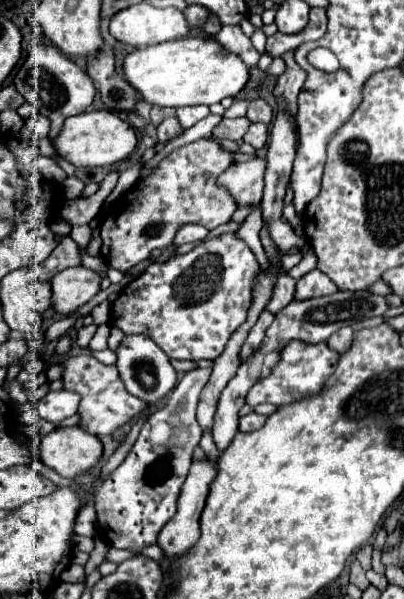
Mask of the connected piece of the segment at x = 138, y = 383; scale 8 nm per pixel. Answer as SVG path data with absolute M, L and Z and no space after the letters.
M146 336L124 338L116 354L118 354L116 366L118 366L120 378L122 378L124 386L126 386L126 390L130 394L134 394L136 398L144 400L150 408L160 406L164 402L164 398L174 390L174 386L178 382L178 374L172 368L166 354L150 338L146 338Z

